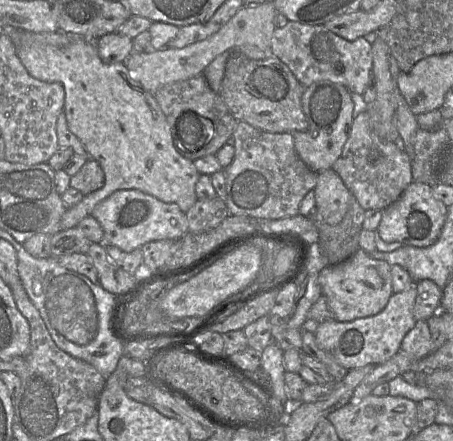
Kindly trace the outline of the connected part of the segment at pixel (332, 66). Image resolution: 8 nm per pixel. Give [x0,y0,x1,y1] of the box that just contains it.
[271,21,372,95]

